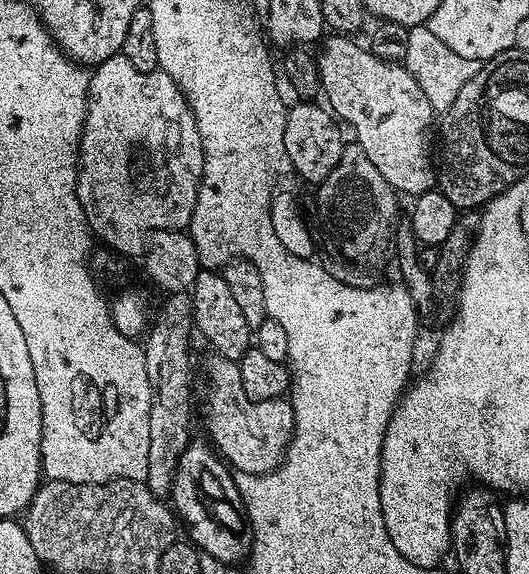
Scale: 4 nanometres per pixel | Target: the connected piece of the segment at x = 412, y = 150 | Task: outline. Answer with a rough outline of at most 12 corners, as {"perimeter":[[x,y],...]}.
{"perimeter":[[347,35],[322,96],[399,195],[437,185],[433,110],[406,64]]}

